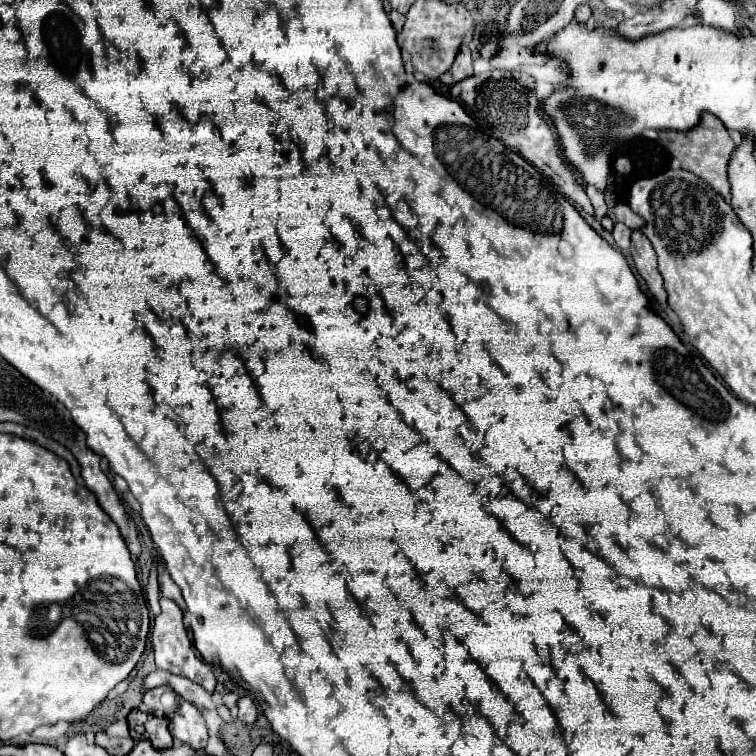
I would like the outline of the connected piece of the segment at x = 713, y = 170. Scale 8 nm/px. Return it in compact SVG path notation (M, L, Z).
M711 112L703 114L703 120L699 120L699 124L687 132L659 132L661 140L665 142L669 154L673 158L677 158L681 162L681 168L687 172L693 172L695 176L699 176L701 180L705 180L707 184L713 186L715 192L719 192L721 196L729 196L729 180L727 180L727 162L735 150L735 142L729 136L727 128L723 126L723 122L717 116L711 116Z

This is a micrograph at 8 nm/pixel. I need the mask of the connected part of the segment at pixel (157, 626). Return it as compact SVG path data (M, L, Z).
M161 598L161 614L155 618L155 624L151 628L151 646L155 652L155 664L159 670L167 670L185 678L191 678L193 682L201 684L207 692L215 690L215 674L211 670L211 666L199 658L197 650L193 648L187 630L183 626L183 612L181 608L167 598Z

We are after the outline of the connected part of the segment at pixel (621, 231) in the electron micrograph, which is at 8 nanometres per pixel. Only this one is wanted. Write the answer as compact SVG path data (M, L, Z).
M617 223L613 229L612 235L616 245L625 249L630 243L630 235L632 230L623 223Z

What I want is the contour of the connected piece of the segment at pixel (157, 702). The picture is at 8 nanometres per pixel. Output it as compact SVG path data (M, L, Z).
M167 686L147 690L143 696L143 702L153 716L169 718L175 712L175 708L179 708L179 696Z

